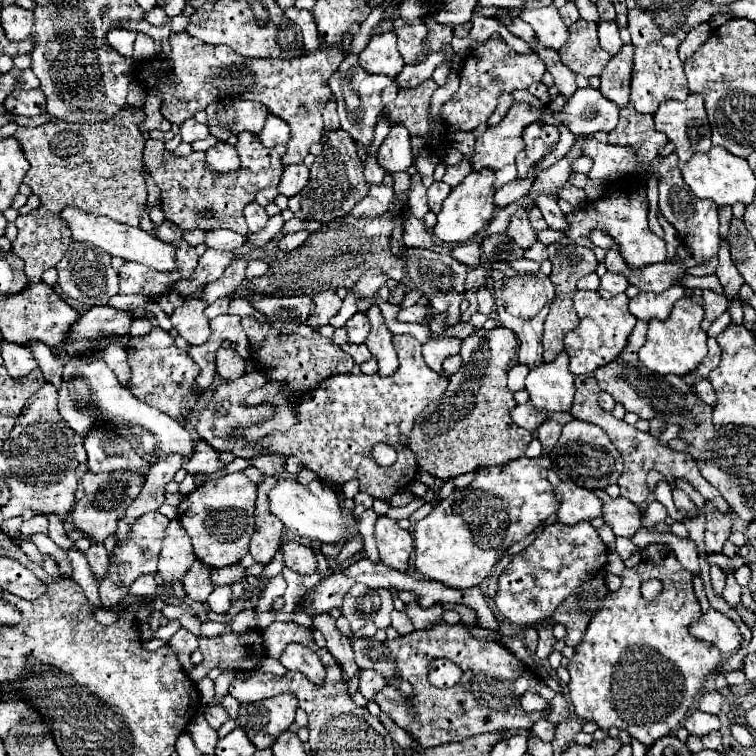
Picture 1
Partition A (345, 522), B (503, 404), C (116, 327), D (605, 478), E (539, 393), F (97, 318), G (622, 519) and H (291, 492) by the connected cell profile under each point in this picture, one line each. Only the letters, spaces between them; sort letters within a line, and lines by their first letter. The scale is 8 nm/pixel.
A H
B
C F
D
E
G

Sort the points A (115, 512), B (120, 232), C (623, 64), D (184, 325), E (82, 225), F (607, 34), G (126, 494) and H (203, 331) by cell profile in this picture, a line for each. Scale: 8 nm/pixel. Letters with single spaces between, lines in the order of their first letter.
A G
B E
C
D H
F

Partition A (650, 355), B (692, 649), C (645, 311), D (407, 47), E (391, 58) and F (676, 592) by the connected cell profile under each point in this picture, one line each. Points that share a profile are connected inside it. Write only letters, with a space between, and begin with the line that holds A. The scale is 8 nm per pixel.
A
B F
C
D
E

